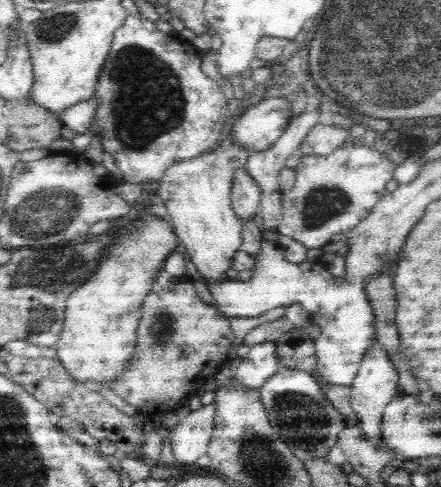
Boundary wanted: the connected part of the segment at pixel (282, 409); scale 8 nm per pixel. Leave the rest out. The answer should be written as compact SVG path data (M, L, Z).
M280 366L276 374L272 378L267 379L261 386L260 393L272 428L278 431L280 440L292 451L292 454L295 454L295 457L300 462L305 464L310 462L310 460L325 458L329 450L337 446L338 436L345 428L344 417L330 403L325 392L323 392L322 385L320 385L314 375Z

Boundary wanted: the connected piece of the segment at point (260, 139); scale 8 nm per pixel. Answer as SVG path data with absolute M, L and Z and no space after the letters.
M276 95L257 100L228 129L236 141L255 153L270 148L284 134L293 117L287 96Z

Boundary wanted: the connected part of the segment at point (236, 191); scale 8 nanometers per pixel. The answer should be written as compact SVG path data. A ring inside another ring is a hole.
M246 165L237 166L232 171L231 180L231 201L236 215L243 222L254 217L256 206L262 198L262 187L250 176Z

